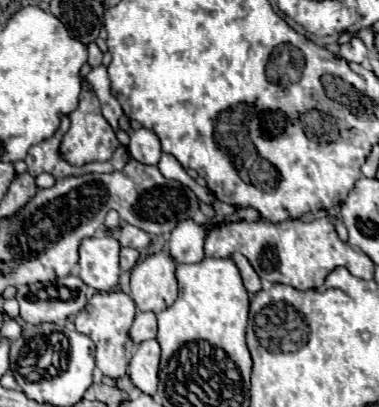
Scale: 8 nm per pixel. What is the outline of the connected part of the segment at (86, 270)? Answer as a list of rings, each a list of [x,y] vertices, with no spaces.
[[[112,235],[86,237],[80,243],[78,277],[96,291],[112,291],[118,283],[120,243]]]

